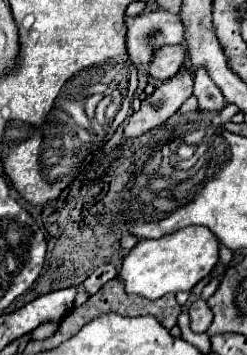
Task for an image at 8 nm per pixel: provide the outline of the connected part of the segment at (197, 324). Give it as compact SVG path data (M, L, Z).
M198 299L190 305L190 327L194 333L204 333L212 323L212 309L206 305L204 299Z

